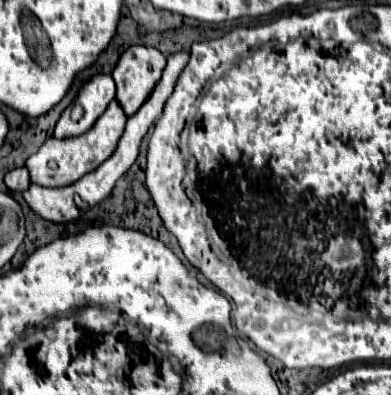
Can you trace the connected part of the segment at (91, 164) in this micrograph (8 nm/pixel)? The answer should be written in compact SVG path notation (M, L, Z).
M113 99L105 109L105 113L93 123L93 129L89 129L89 133L83 133L81 137L71 137L71 139L49 137L41 145L41 149L35 155L31 155L25 163L25 167L31 173L31 183L45 185L45 187L61 187L61 185L75 183L85 173L99 167L115 151L117 141L125 129L125 121L127 121L125 111L121 109L119 101Z

